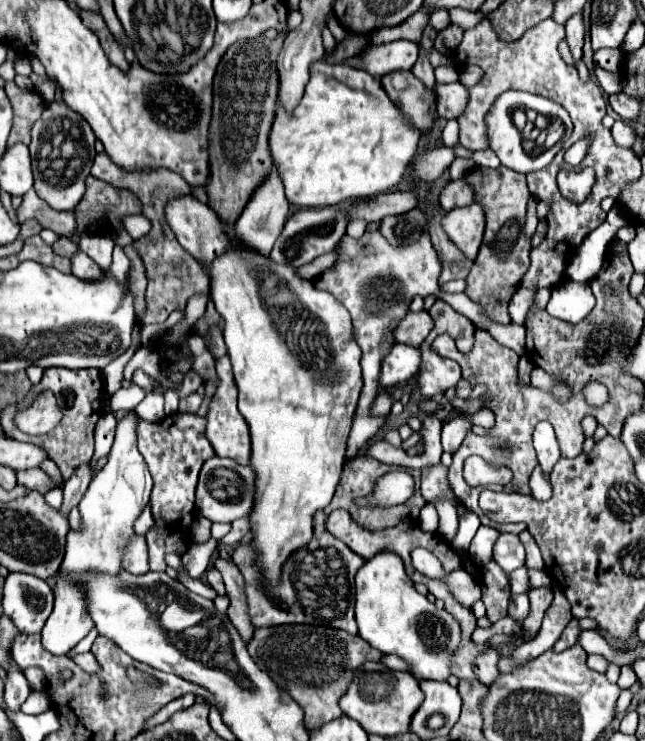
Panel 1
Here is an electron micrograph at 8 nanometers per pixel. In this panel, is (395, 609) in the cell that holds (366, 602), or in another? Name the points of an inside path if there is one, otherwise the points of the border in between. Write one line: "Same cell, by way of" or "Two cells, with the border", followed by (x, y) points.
Same cell, by way of (366, 600)

